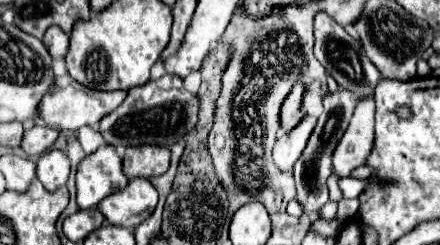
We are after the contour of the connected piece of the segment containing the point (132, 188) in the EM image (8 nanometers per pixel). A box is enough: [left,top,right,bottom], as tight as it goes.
[98,177,158,229]

